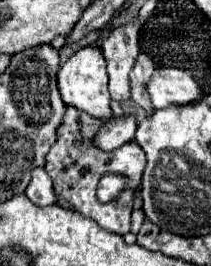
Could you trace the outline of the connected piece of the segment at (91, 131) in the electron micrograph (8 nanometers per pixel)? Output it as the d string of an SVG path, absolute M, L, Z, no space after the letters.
M66 107L66 115L62 119L62 125L58 127L58 139L46 155L44 169L54 181L54 195L60 207L72 209L84 217L94 219L106 231L126 235L130 231L130 213L132 213L132 199L134 199L132 191L128 189L116 201L110 201L104 205L96 199L96 179L100 179L106 171L112 171L112 173L126 175L128 179L132 179L136 187L146 167L146 155L142 153L142 149L138 149L136 141L130 141L114 151L98 149L98 145L94 145L94 135L102 125L104 121L94 121L94 117L90 117L88 113Z

